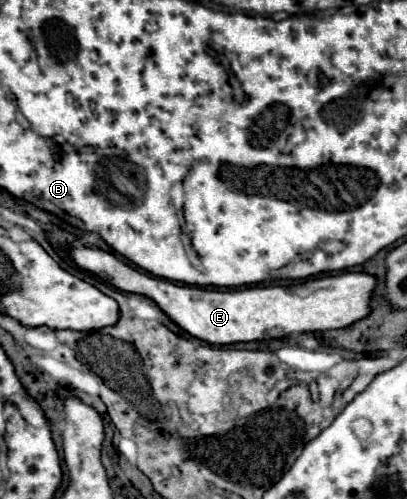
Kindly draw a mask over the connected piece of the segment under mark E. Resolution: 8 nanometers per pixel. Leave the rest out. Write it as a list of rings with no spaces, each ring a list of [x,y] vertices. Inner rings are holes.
[[[75,244],[73,260],[79,268],[99,276],[121,292],[143,294],[157,302],[157,306],[185,332],[209,344],[235,344],[251,340],[285,338],[297,332],[319,332],[333,328],[347,328],[371,314],[371,296],[377,278],[367,272],[343,272],[337,276],[313,278],[293,286],[251,286],[239,290],[209,290],[175,284],[147,272],[141,272],[111,252]]]

